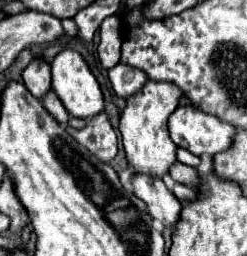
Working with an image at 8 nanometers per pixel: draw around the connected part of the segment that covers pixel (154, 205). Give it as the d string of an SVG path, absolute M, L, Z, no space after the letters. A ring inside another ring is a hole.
M133 174L131 184L135 196L147 204L153 218L161 220L163 226L175 226L175 222L179 220L181 202L173 196L163 180L151 178L147 174Z

